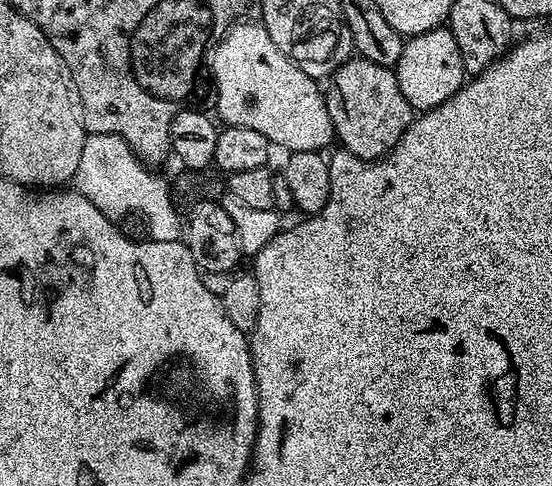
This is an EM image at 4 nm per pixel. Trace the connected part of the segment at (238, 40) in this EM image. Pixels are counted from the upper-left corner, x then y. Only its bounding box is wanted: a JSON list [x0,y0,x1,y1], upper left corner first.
[210,23,334,153]

